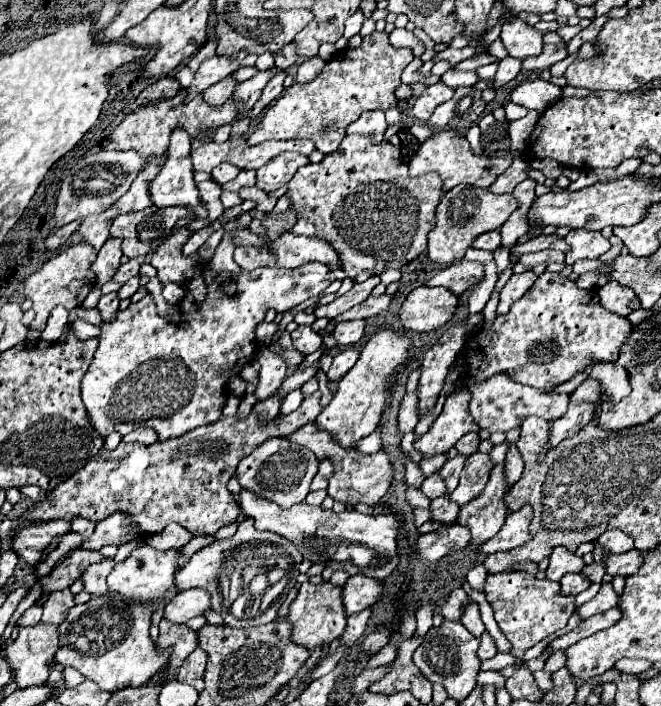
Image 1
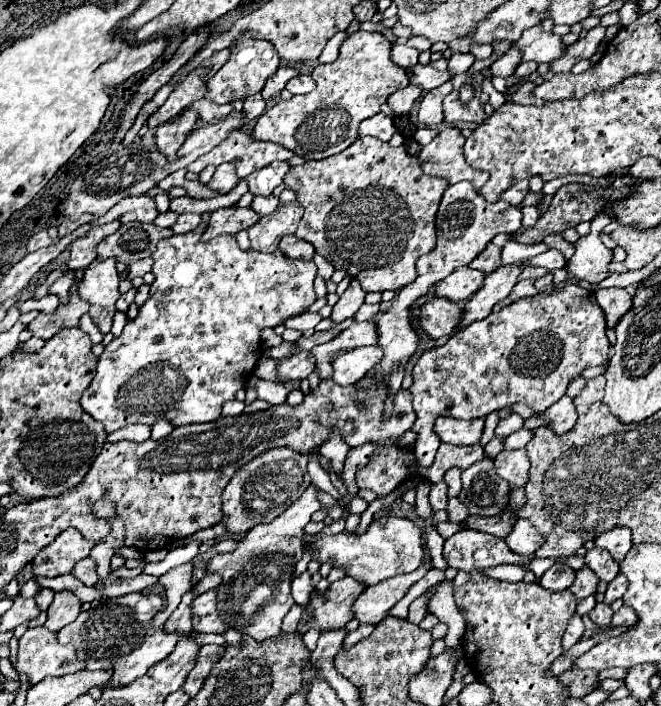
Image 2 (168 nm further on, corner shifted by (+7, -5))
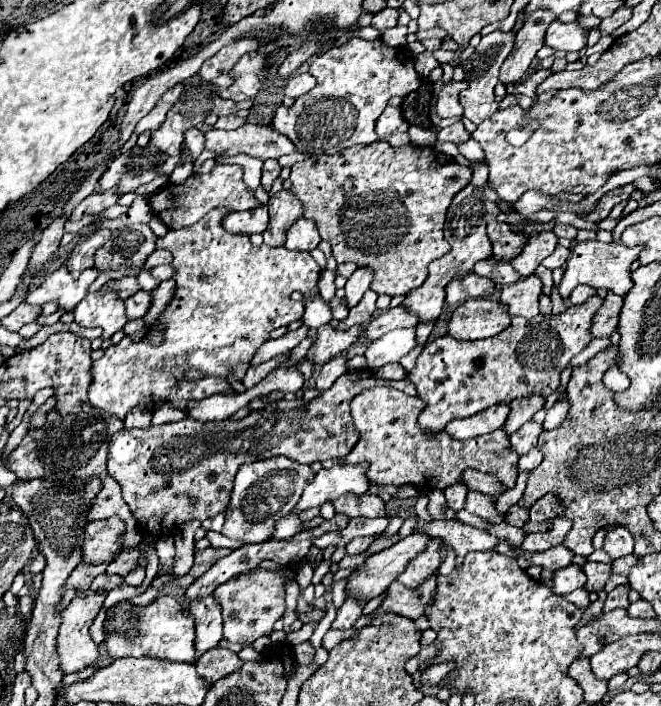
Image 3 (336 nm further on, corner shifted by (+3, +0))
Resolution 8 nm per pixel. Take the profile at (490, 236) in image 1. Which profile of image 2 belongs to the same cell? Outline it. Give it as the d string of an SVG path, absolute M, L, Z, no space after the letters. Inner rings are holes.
M489 243L489 245L485 247L485 251L481 251L481 253L469 263L469 267L471 267L471 269L479 269L479 271L483 271L483 273L491 273L491 271L495 271L497 265L501 263L499 255L501 255L501 249L495 247L493 243Z

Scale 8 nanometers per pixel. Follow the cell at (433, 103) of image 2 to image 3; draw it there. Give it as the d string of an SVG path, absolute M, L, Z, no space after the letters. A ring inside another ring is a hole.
M451 82L449 86L443 86L439 100L437 100L437 114L439 118L457 118L463 116L463 106L459 104L459 92L469 88L465 82Z

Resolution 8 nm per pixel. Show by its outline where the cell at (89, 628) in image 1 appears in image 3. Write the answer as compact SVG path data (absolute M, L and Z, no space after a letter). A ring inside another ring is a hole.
M159 596L151 606L133 606L129 602L119 602L115 606L117 618L113 620L113 632L107 636L103 646L113 658L141 658L141 656L157 656L161 660L177 660L195 664L195 622L193 616L183 610L183 606L169 598Z

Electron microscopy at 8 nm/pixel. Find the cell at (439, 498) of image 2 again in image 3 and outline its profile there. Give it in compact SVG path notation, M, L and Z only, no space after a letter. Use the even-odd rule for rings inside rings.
M453 484L449 488L445 488L445 498L447 498L447 506L453 510L461 510L465 506L465 498L467 498L467 486L465 484Z

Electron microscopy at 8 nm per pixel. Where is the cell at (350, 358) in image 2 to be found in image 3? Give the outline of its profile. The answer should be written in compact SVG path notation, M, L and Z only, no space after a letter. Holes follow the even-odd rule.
M415 328L391 330L389 334L371 342L371 346L365 352L367 364L371 370L375 370L389 362L399 362L399 358L403 358L411 348L415 348L415 344L417 344Z

